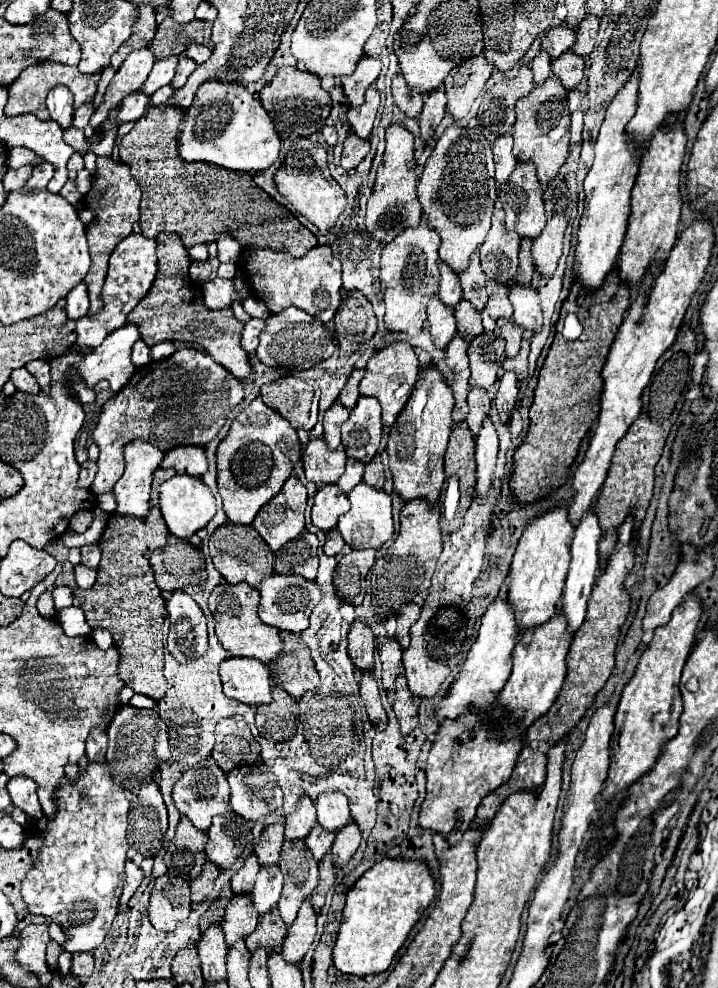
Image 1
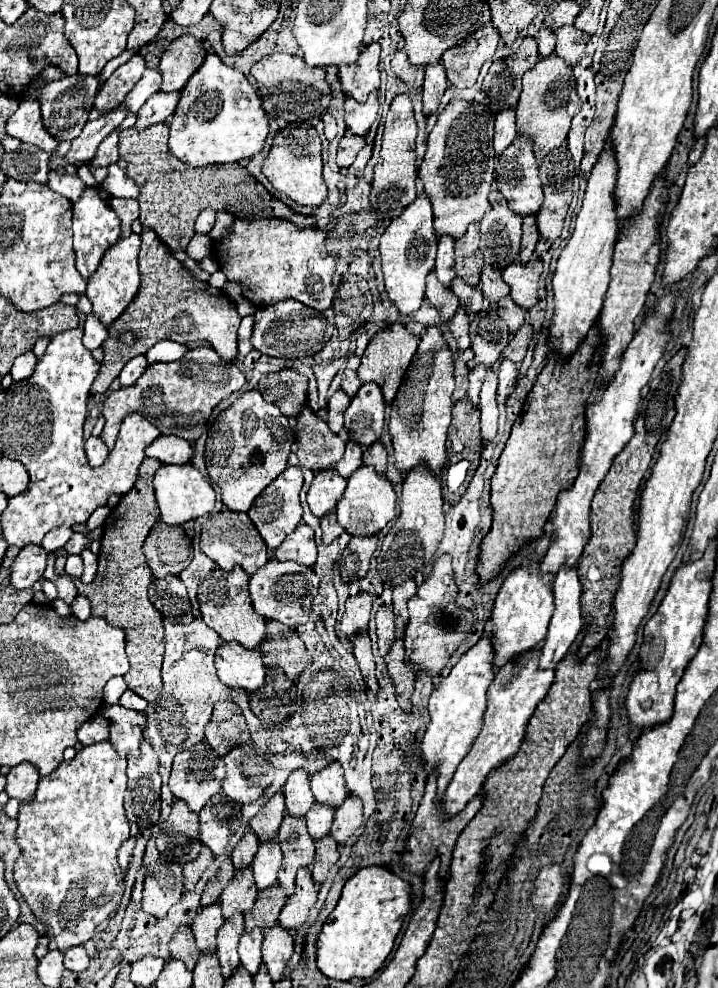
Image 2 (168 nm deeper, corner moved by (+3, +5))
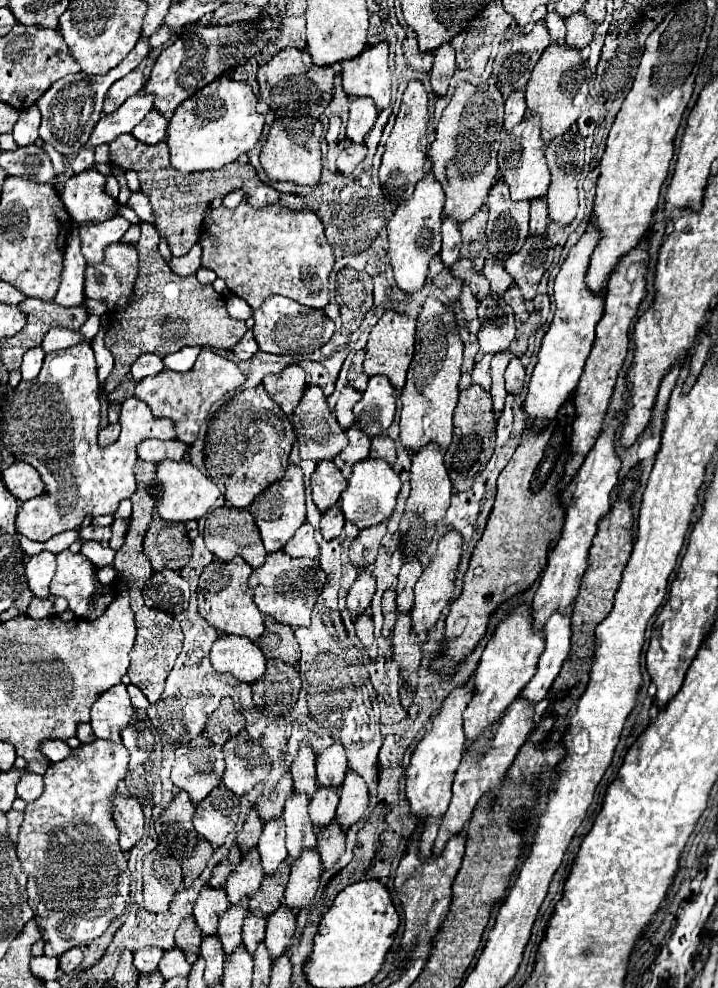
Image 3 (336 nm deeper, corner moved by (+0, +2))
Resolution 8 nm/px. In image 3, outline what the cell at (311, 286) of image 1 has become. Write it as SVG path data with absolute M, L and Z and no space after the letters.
M247 201L235 211L221 205L211 211L211 221L203 223L199 243L203 247L201 265L213 269L253 311L271 295L283 295L313 309L323 309L329 303L327 277L335 263L333 249L325 239L321 219L311 211L291 213L283 207L253 209Z

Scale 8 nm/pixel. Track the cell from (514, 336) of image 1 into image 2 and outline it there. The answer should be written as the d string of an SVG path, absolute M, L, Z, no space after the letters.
M506 296L506 298L502 298L502 300L498 302L498 314L500 314L500 318L508 324L510 332L514 334L514 332L520 328L520 324L524 322L526 310L518 308L518 304L514 304L514 300L512 300L510 296Z

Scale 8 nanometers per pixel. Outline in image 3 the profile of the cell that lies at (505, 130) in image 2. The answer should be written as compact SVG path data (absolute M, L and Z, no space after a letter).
M523 91L509 95L505 101L505 123L503 123L505 131L511 131L513 127L517 127L523 121L523 115L525 115Z

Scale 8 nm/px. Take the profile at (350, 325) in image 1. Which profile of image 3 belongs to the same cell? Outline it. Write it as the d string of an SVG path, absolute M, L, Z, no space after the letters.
M339 271L335 277L335 301L341 311L341 331L343 335L351 335L373 307L371 277L363 271Z

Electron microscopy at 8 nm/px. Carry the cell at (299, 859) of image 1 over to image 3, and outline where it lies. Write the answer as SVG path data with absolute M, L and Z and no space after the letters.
M293 793L283 811L283 821L287 827L287 851L289 863L295 863L303 851L317 847L315 843L315 827L311 825L309 813L307 813L309 797Z

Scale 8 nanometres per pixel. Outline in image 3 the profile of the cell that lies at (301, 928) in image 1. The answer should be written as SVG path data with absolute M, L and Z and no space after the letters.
M305 851L305 855L301 855L301 859L297 859L297 863L293 863L291 867L283 905L291 911L301 911L305 907L311 907L319 887L321 873L323 869L317 851Z

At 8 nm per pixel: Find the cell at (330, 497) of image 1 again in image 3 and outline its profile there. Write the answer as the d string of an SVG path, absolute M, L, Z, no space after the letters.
M321 461L315 473L311 475L311 487L313 487L313 503L321 513L325 513L339 501L341 493L347 489L347 479L333 461Z

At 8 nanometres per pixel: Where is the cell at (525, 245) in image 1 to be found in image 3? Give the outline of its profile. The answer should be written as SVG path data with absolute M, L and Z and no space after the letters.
M545 199L531 201L531 225L529 225L529 233L531 235L541 235L545 231L547 223L549 223L549 217L547 217Z

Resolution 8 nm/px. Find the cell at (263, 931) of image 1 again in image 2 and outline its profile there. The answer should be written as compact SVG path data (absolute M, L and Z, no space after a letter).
M278 882L270 888L258 892L254 908L244 914L246 932L250 932L250 928L256 928L256 926L270 928L278 920L278 914L282 910L284 902L286 902L286 894L282 892L282 886Z

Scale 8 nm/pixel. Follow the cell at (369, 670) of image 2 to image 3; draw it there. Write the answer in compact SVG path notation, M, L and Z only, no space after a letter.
M367 613L357 619L355 629L357 629L357 637L363 643L363 647L373 651L373 647L377 647L377 643L375 643L375 637L373 637L373 621L371 621L371 617Z

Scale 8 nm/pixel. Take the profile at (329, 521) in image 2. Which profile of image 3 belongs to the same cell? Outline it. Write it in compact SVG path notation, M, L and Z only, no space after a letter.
M333 505L329 511L323 513L323 519L321 519L321 533L325 539L335 539L341 535L343 531L343 525L345 525L345 517L339 509L339 505Z

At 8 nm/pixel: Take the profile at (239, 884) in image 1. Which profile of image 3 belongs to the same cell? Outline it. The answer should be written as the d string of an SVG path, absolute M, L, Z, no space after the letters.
M251 809L249 815L247 815L247 821L245 821L245 825L243 825L243 829L241 829L239 835L237 835L237 845L239 845L239 849L241 849L243 855L257 847L257 841L259 841L261 831L263 831L263 823L261 823L257 811Z

